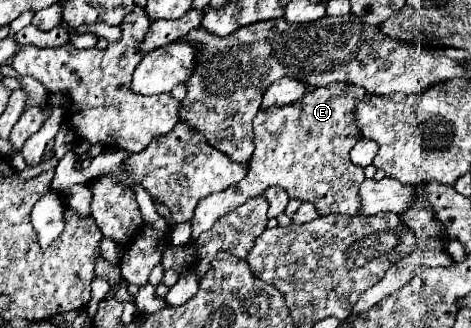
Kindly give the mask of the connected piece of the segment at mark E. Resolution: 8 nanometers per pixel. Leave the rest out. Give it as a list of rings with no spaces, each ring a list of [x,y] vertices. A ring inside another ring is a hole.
[[[327,85],[309,91],[297,103],[259,109],[253,123],[255,155],[249,163],[247,175],[235,187],[221,193],[211,193],[199,201],[191,219],[191,239],[197,239],[203,231],[211,229],[219,217],[243,205],[247,199],[261,195],[273,185],[285,189],[289,199],[315,203],[319,215],[358,215],[361,203],[357,189],[365,175],[361,167],[351,163],[349,151],[361,139],[353,109],[363,97],[365,89],[357,85]]]

